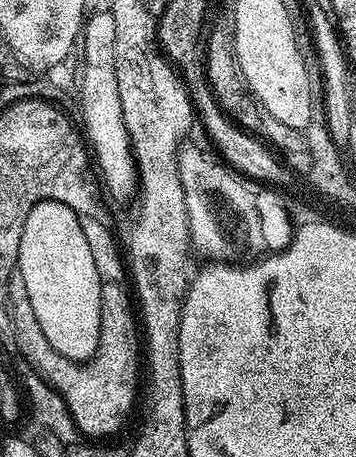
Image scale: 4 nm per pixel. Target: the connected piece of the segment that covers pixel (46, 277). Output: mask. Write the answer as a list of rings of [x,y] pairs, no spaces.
[[[52,201],[35,205],[30,215],[26,215],[26,227],[22,227],[22,243],[18,247],[16,264],[26,283],[26,295],[30,295],[30,307],[34,307],[34,319],[38,319],[38,327],[42,327],[42,335],[46,335],[50,347],[71,361],[83,363],[92,360],[100,342],[102,282],[82,233],[82,223],[73,209],[66,207],[66,203]]]

